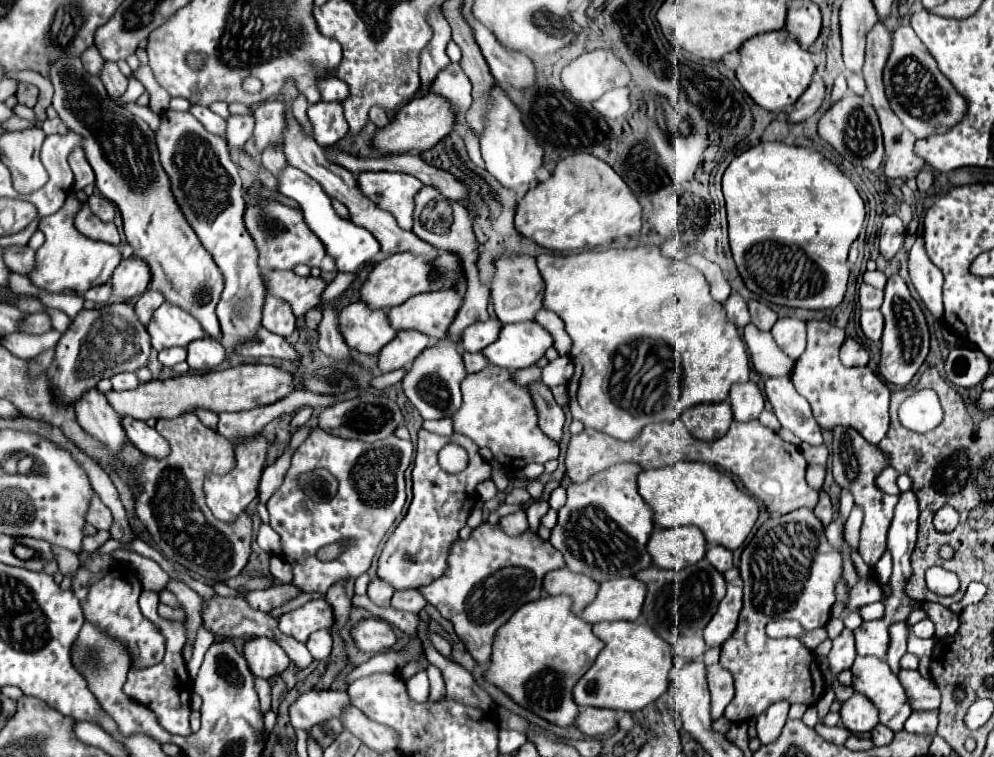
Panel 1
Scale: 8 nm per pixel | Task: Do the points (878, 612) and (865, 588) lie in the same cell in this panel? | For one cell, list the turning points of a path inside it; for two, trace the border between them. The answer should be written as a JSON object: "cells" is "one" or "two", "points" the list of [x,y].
{"cells":"two","points":[[857,612],[857,610],[860,609],[861,606],[872,604],[878,602],[879,600],[882,600]]}

